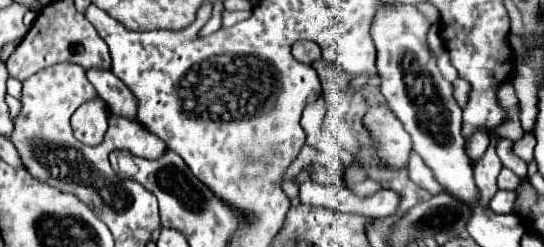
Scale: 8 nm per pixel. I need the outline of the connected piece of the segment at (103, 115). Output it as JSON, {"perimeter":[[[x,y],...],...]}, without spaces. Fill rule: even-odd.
{"perimeter":[[[93,99],[85,105],[81,105],[73,117],[71,127],[73,135],[85,143],[85,145],[97,145],[103,141],[103,135],[107,131],[107,105],[103,99]]]}

